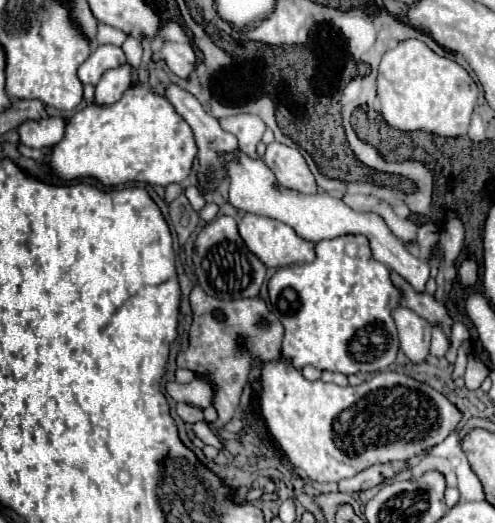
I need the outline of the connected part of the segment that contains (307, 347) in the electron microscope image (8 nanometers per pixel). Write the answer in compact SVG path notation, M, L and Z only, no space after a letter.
M345 236L317 242L313 262L279 268L271 276L267 290L269 290L269 310L279 318L279 322L285 328L281 354L285 354L297 370L311 364L319 370L331 370L341 374L357 374L357 372L365 374L365 372L385 370L389 364L395 362L399 342L391 310L393 306L397 306L401 294L393 290L387 266L373 258L369 242L365 242L365 238Z

